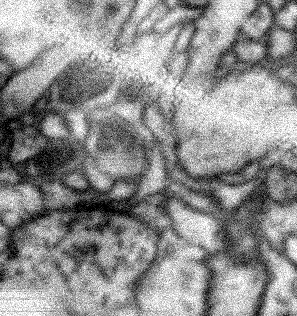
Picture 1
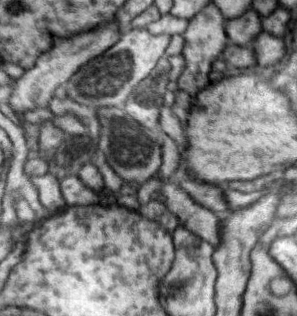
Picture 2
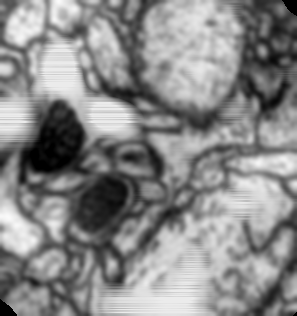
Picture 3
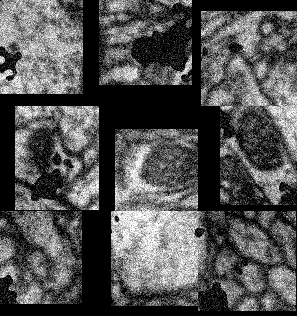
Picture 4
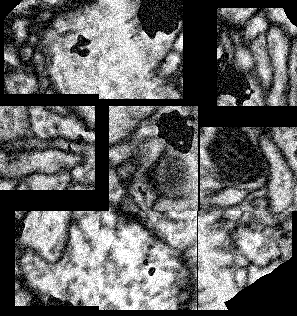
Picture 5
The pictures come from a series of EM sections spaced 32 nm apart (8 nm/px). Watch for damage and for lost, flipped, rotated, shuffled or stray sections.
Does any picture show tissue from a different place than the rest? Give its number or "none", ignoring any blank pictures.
none

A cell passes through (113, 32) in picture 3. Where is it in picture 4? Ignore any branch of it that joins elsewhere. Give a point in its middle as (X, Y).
(248, 238)

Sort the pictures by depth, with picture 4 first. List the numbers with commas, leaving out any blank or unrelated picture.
4, 2, 1, 5, 3

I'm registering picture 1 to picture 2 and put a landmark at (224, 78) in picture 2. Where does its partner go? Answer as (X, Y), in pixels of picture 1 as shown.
(228, 74)

